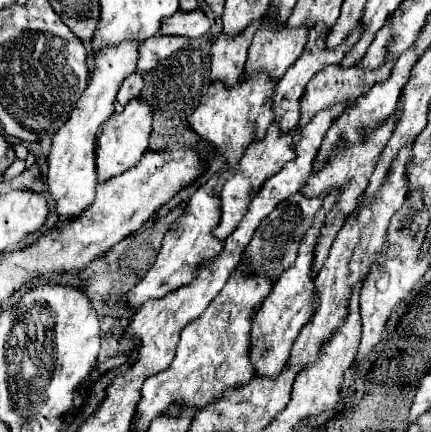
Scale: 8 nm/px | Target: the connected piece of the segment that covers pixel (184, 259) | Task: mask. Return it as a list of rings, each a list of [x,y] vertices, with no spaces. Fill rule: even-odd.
[[[196,190],[194,196],[188,202],[188,214],[176,220],[178,232],[176,234],[166,234],[162,248],[156,256],[156,262],[152,268],[146,272],[146,276],[128,292],[126,296],[126,308],[128,310],[138,310],[146,300],[150,298],[162,298],[168,292],[174,292],[180,286],[186,286],[188,280],[194,280],[198,270],[218,256],[222,248],[222,240],[216,240],[212,236],[212,228],[220,222],[220,200],[218,196],[212,196],[212,190]]]

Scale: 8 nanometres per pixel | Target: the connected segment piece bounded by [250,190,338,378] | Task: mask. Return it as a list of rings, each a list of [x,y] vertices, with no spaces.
[[[338,190],[332,192],[330,196],[324,198],[324,204],[320,212],[316,214],[316,220],[312,228],[306,232],[304,242],[300,244],[300,252],[296,258],[296,264],[280,276],[280,280],[274,284],[272,292],[264,300],[262,308],[258,310],[254,322],[252,322],[252,336],[250,336],[250,362],[256,370],[254,376],[266,376],[266,378],[276,378],[284,366],[284,360],[288,360],[288,352],[292,344],[296,342],[302,326],[314,316],[318,308],[318,298],[314,296],[314,272],[312,272],[312,262],[314,262],[314,250],[320,238],[322,228],[326,226],[326,214],[328,210],[334,208],[338,202]]]

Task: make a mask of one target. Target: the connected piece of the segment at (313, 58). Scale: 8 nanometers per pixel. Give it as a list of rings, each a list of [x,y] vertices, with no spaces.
[[[314,28],[312,32],[308,32],[308,44],[304,46],[300,58],[292,64],[292,68],[288,68],[288,72],[276,84],[276,90],[272,96],[272,102],[274,102],[272,110],[274,110],[274,120],[276,120],[282,134],[290,132],[296,126],[296,120],[300,118],[300,104],[298,102],[300,102],[300,96],[304,94],[308,80],[314,74],[318,74],[320,70],[324,70],[326,66],[340,64],[340,56],[344,54],[344,44],[340,46],[340,52],[328,52],[328,48],[324,48],[324,34],[328,34],[328,28]]]

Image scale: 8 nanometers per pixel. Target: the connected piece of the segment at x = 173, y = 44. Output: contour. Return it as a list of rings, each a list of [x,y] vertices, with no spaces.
[[[164,34],[150,36],[148,40],[144,40],[144,44],[140,48],[138,70],[154,68],[156,62],[160,62],[160,60],[172,56],[174,52],[182,50],[186,42],[188,42],[188,38],[182,38],[182,36],[164,36]]]

